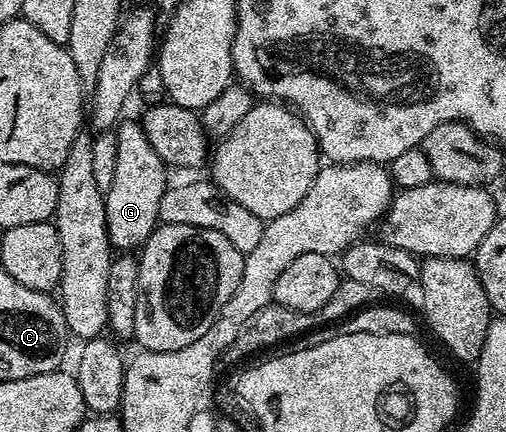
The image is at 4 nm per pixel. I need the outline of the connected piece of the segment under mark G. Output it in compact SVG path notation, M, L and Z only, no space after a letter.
M122 119L116 129L119 142L118 161L115 164L116 184L104 189L105 217L110 245L117 250L137 250L159 223L159 201L167 187L167 165L147 140L142 125L135 119Z

